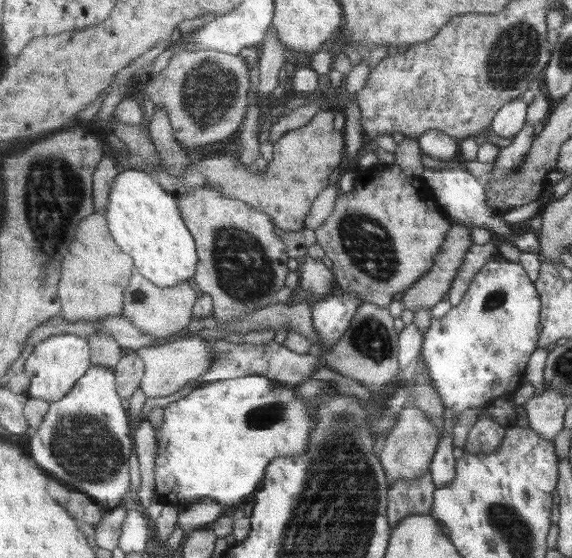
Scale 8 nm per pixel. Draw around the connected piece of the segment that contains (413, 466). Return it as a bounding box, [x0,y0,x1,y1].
[379,407,441,484]

